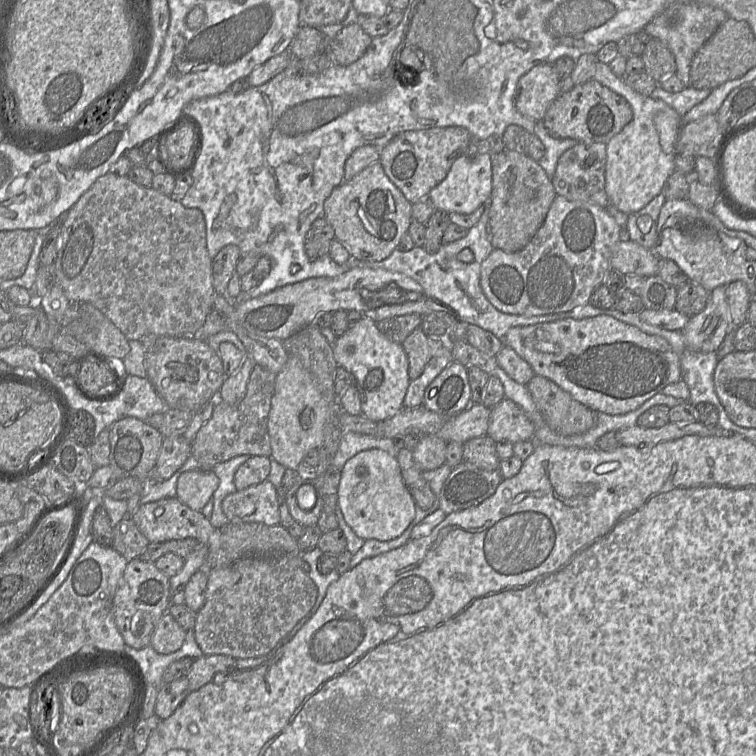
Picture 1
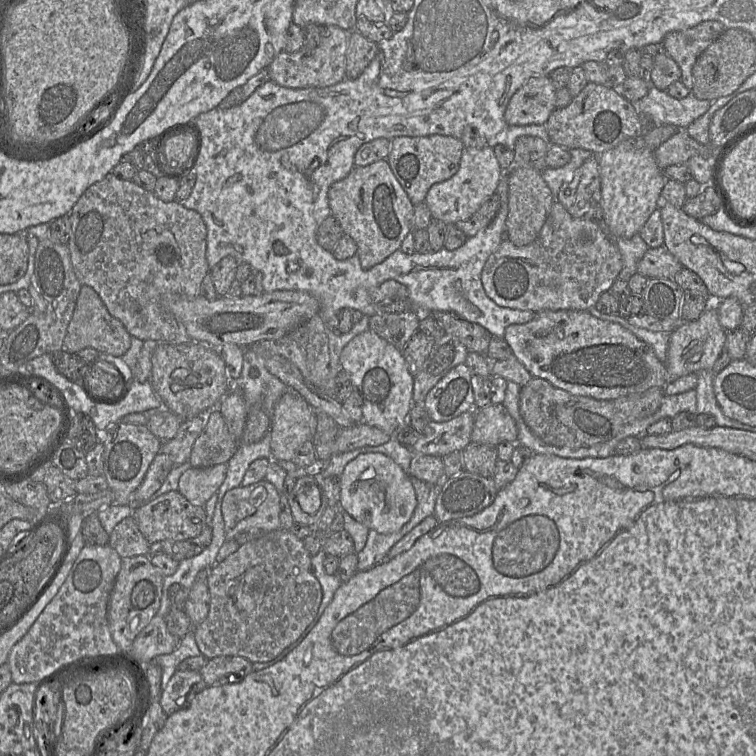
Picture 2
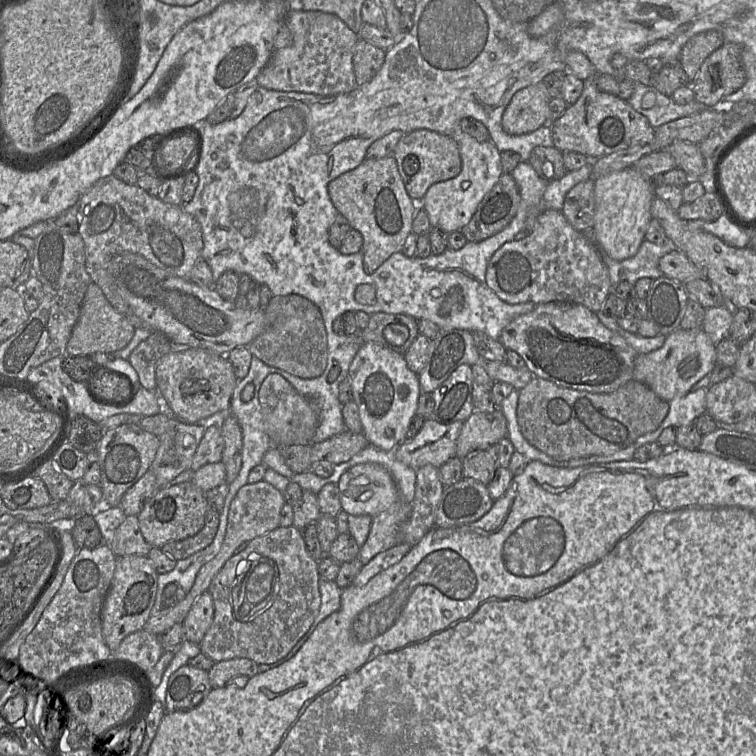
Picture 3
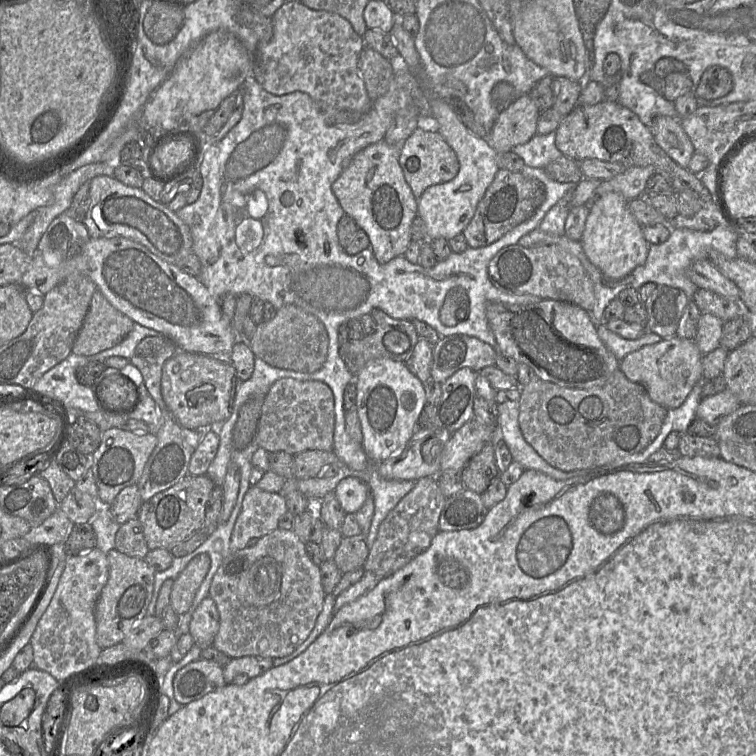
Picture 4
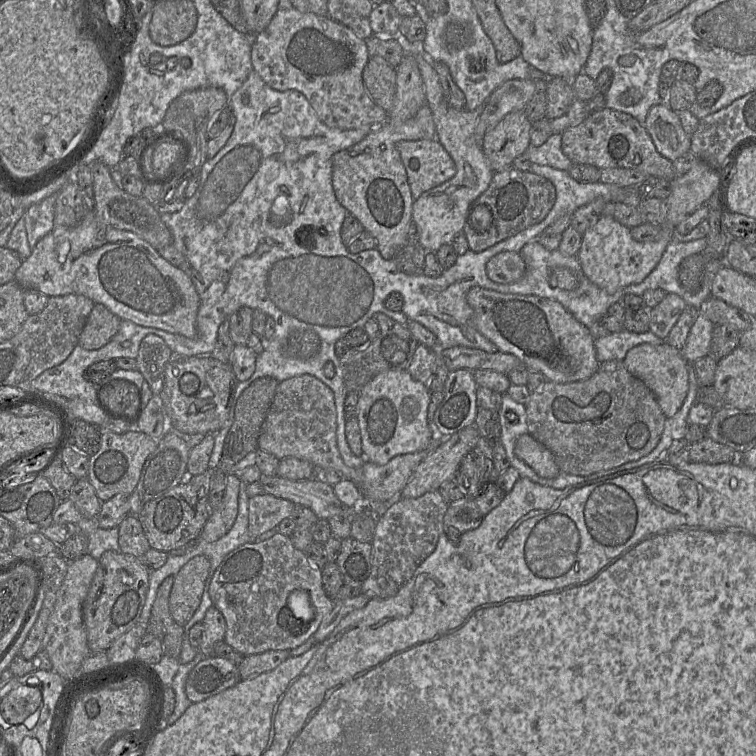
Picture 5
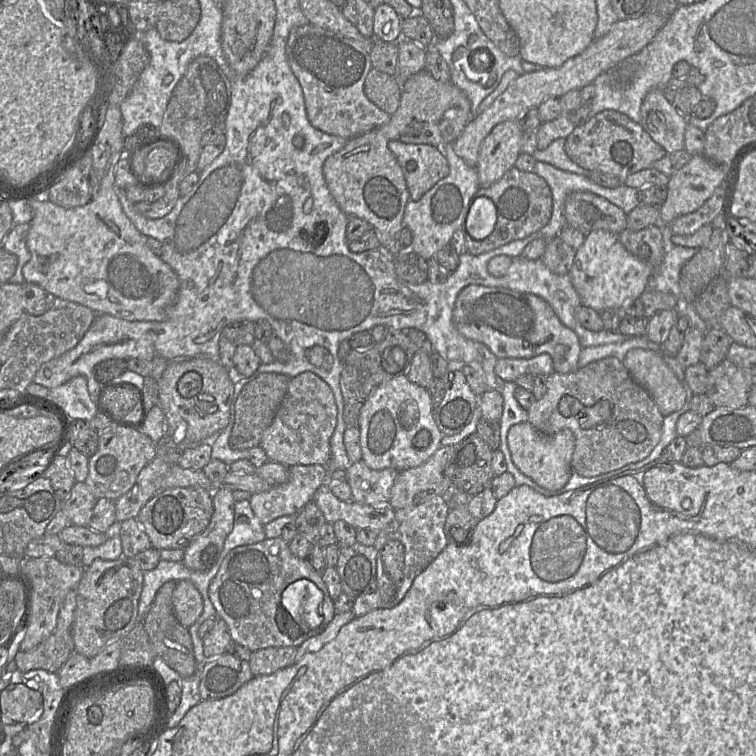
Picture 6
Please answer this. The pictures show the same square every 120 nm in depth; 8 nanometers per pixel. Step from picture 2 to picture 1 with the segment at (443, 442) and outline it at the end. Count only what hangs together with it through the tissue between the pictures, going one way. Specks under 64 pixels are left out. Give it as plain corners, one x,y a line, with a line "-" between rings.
471,404
466,410
449,418
435,434
445,442
460,442
487,434
491,409
483,404

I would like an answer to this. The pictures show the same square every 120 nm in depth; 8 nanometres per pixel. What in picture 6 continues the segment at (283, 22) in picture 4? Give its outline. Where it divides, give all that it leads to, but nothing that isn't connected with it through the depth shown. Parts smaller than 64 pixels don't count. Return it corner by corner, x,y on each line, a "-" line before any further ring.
308,23
291,30
286,45
286,55
289,65
302,87
307,117
313,127
327,134
350,139
389,121
391,115
370,101
365,94
364,82
372,69
372,63
370,54
360,43

